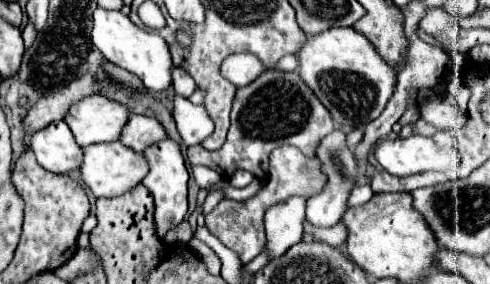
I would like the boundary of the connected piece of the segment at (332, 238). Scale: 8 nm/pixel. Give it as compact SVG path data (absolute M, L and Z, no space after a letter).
M305 220L304 232L313 236L316 240L321 241L321 239L325 239L333 247L343 247L345 245L345 239L347 239L347 227L343 223L337 223L337 227L323 229L313 227Z

